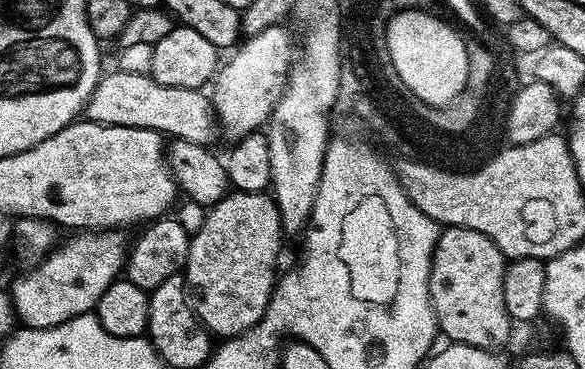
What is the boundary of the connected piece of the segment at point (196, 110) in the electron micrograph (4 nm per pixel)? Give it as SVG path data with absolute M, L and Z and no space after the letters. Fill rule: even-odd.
M115 69L114 74L103 73L98 86L88 100L84 114L87 119L105 126L123 126L155 130L171 139L192 140L192 144L209 147L216 138L216 119L209 97L202 90L192 88L168 88L160 84L149 74L133 74ZM170 134L170 135L169 135Z

